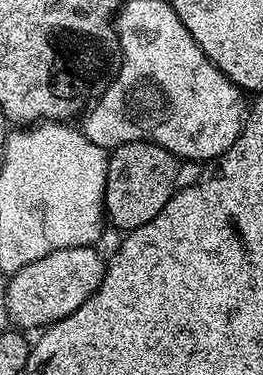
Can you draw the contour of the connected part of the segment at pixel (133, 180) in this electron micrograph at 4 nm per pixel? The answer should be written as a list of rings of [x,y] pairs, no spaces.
[[[147,141],[114,147],[108,158],[104,214],[110,224],[112,222],[128,233],[158,216],[159,210],[163,209],[178,186],[181,163],[169,150]]]

